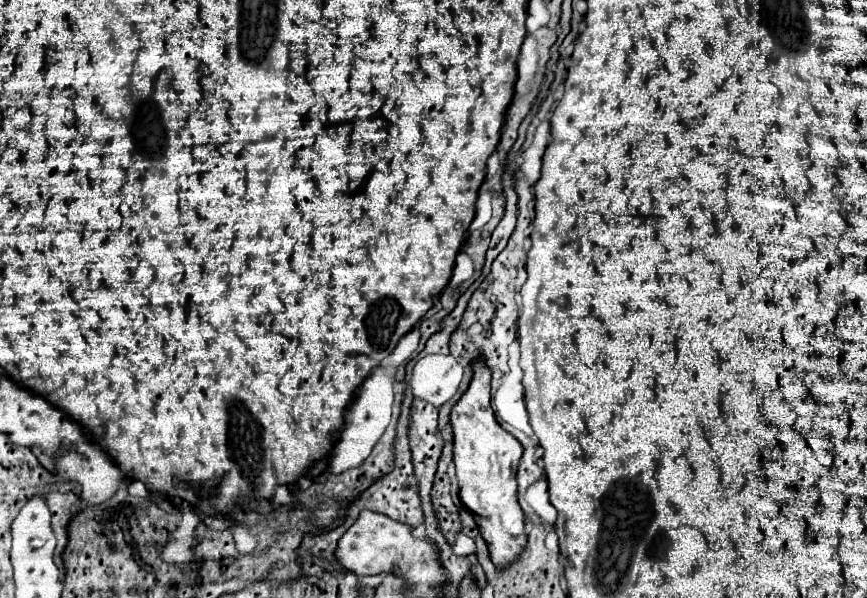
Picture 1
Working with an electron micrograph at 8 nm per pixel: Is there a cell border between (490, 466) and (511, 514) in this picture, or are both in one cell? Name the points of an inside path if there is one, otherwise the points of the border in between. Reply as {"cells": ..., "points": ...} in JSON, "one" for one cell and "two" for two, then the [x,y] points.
{"cells":"one","points":[[494,488]]}

